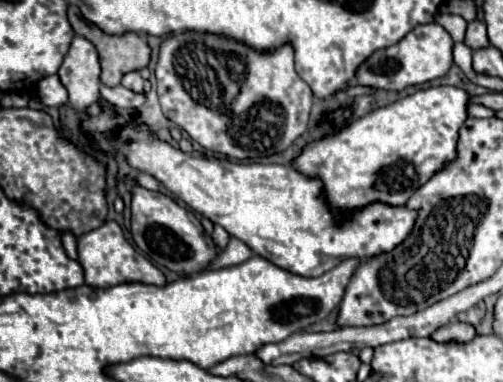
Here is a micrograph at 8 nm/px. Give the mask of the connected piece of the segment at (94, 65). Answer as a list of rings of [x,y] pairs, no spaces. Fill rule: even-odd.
[[[75,35],[57,73],[69,91],[69,103],[77,111],[87,111],[99,101],[99,71],[95,47],[85,37]]]

